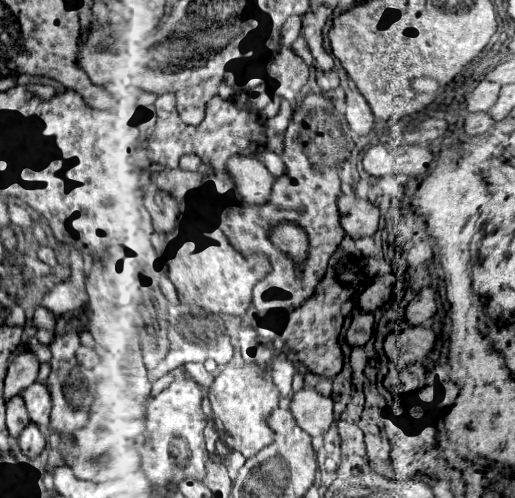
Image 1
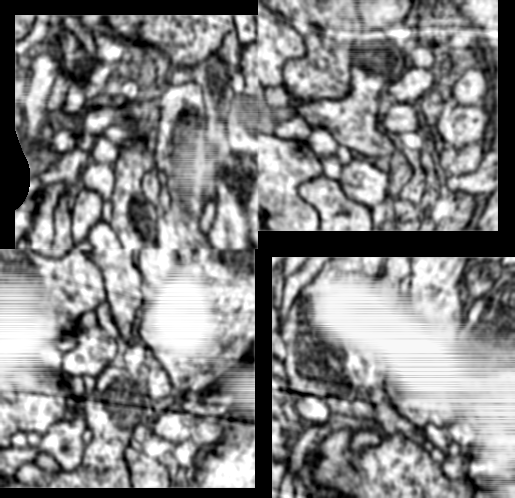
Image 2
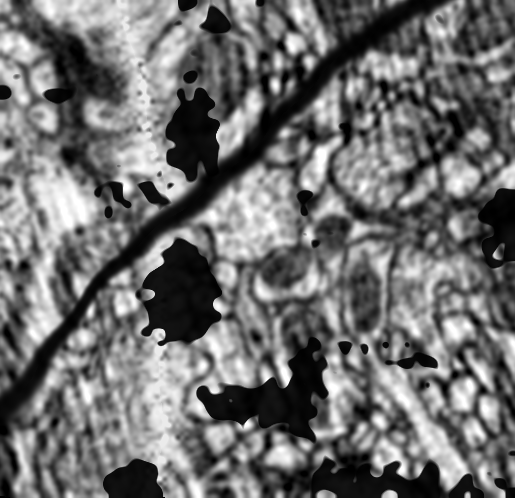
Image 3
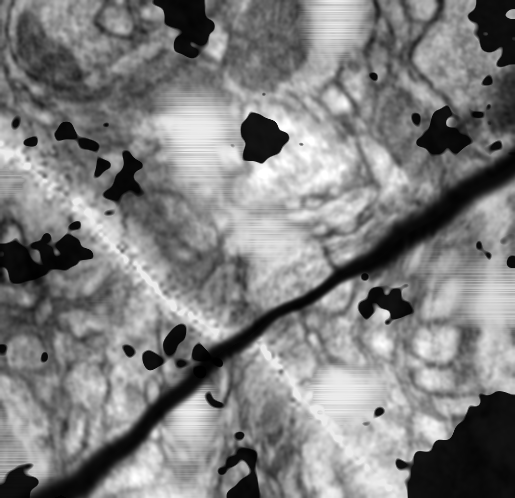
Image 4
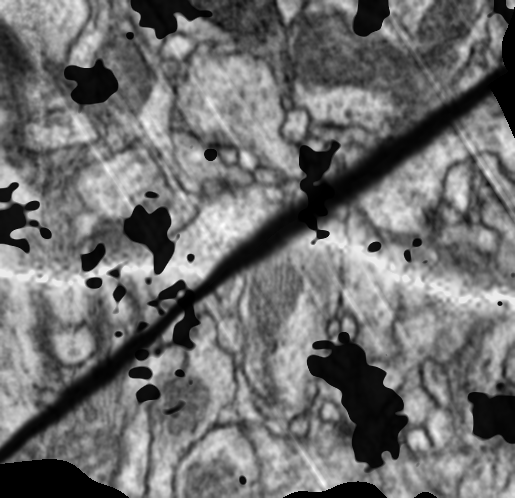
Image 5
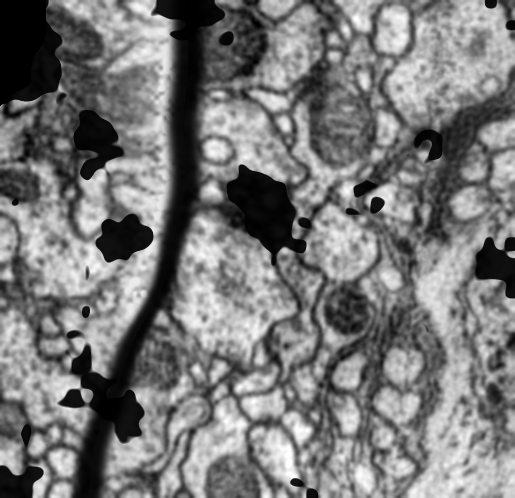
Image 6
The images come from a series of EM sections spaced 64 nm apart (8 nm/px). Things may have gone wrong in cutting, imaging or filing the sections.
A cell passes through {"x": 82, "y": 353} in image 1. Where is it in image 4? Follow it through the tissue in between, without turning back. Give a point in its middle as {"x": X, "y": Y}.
{"x": 153, "y": 391}

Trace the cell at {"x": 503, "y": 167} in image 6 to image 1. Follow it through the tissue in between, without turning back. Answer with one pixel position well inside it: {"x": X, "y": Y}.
{"x": 512, "y": 93}

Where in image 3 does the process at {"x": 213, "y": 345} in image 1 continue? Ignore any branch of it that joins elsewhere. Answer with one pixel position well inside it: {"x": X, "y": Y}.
{"x": 293, "y": 275}

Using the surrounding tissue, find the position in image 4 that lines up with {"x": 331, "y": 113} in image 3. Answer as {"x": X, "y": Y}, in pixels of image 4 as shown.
{"x": 253, "y": 189}

